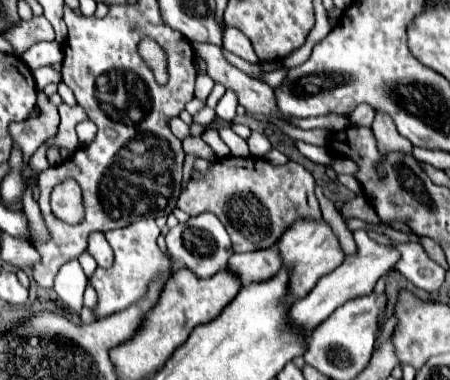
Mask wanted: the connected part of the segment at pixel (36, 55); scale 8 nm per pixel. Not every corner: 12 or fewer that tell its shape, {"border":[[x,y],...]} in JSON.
{"border":[[38,42],[22,60],[32,70],[62,62],[58,42]]}

